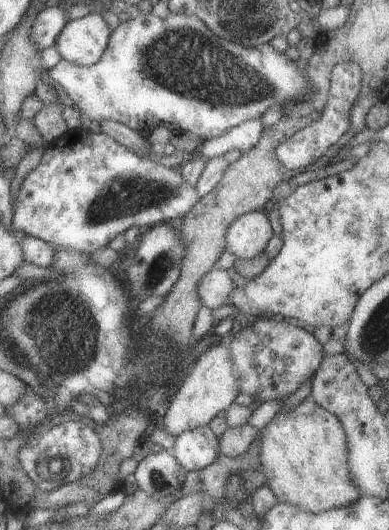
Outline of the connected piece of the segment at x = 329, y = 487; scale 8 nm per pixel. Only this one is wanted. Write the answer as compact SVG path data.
M304 397L304 403L296 409L278 414L259 437L262 467L267 475L267 484L277 494L278 501L292 504L306 511L319 514L336 508L345 508L364 497L351 475L349 466L349 439L344 422L334 412L323 408L313 397Z

